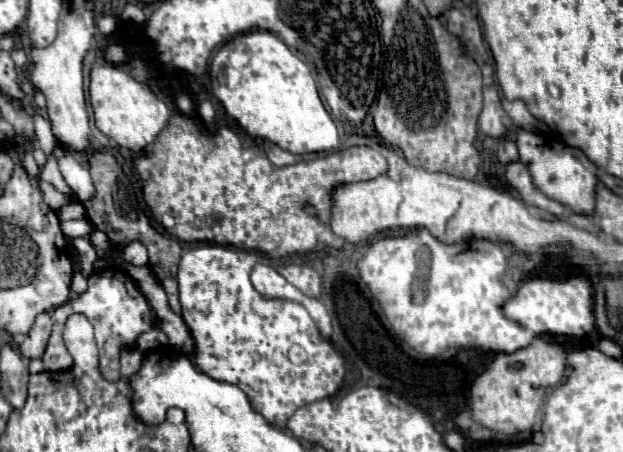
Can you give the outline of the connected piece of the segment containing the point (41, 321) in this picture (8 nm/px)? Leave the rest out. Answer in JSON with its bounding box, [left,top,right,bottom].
[21,312,51,358]

